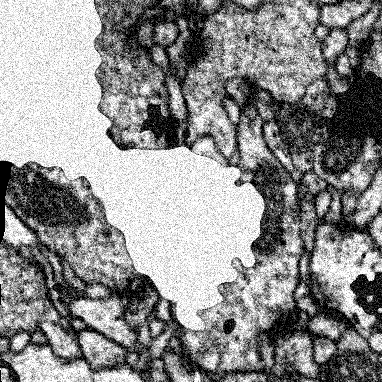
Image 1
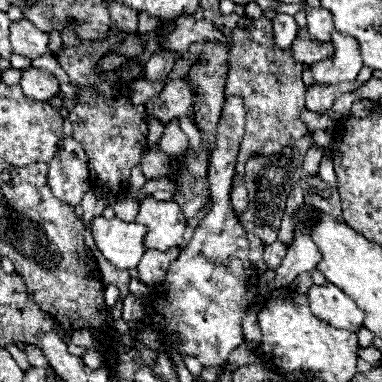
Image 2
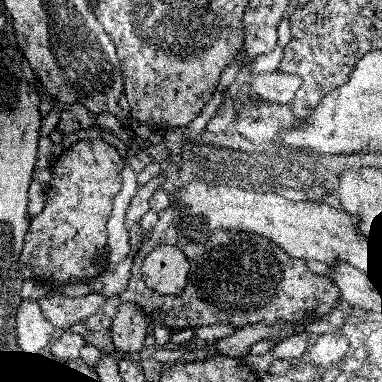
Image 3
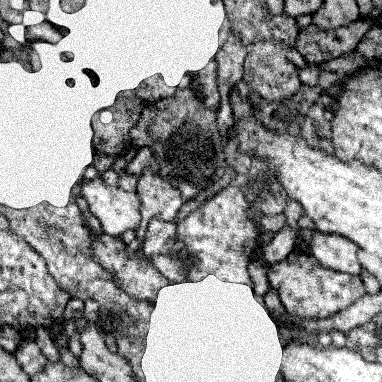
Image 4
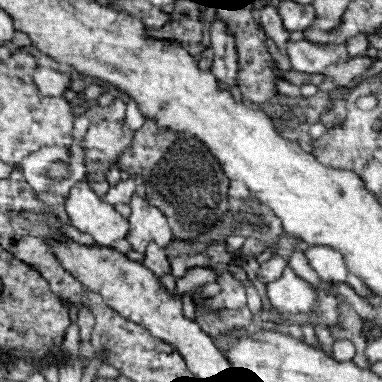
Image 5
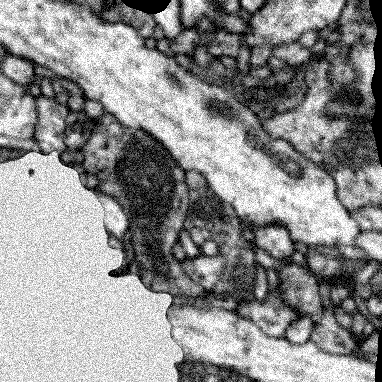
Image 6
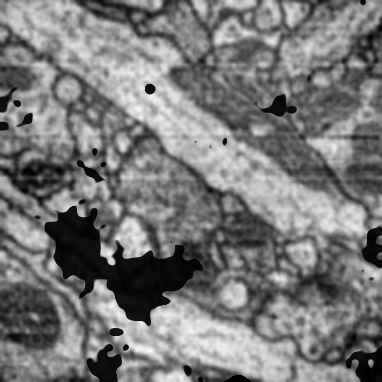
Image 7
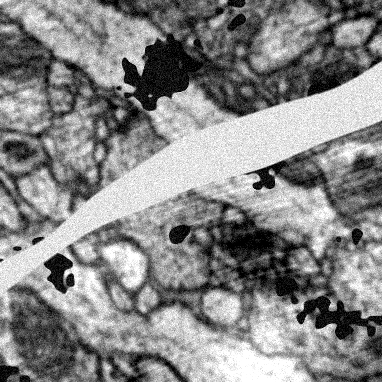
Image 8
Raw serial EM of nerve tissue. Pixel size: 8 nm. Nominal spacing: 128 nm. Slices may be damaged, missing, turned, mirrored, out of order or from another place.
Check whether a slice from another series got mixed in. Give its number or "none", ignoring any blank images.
3

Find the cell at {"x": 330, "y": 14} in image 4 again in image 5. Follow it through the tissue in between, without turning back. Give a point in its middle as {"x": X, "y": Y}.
{"x": 332, "y": 0}

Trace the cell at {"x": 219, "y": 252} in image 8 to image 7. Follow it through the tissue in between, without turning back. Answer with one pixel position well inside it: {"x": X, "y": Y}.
{"x": 234, "y": 259}

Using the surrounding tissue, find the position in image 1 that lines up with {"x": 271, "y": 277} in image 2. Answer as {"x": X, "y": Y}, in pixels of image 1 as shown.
{"x": 314, "y": 215}

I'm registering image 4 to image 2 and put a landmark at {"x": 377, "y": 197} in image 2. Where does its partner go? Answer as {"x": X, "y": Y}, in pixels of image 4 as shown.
{"x": 381, "y": 149}

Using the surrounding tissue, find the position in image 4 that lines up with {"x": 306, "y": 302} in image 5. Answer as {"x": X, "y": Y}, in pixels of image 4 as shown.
{"x": 307, "y": 285}

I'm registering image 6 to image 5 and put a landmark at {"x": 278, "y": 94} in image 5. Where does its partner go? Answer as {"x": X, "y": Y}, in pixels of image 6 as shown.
{"x": 236, "y": 76}

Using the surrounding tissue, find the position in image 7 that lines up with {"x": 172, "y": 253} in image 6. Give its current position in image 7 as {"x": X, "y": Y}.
{"x": 211, "y": 270}

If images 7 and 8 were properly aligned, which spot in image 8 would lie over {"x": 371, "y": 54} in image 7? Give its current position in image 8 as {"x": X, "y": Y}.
{"x": 357, "y": 25}

